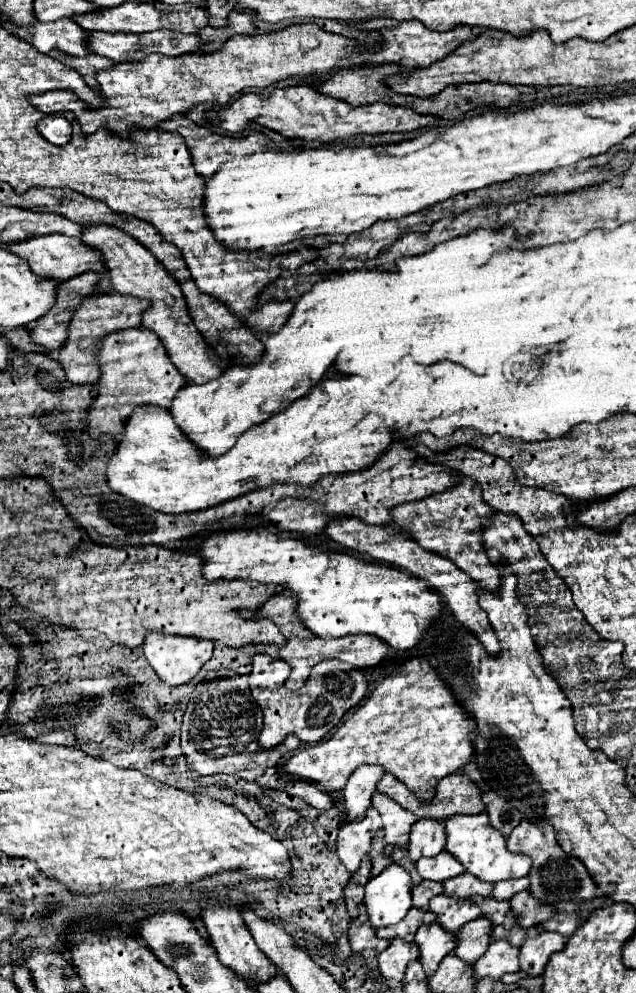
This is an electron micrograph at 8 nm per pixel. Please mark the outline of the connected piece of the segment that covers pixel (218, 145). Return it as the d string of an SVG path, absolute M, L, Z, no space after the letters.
M179 116L179 118L173 118L173 120L165 120L165 122L159 124L159 128L161 128L161 130L167 130L167 132L177 132L177 134L181 134L181 136L185 138L187 148L189 148L189 154L191 154L191 158L193 158L195 172L197 172L199 176L203 176L203 178L213 176L213 172L215 172L221 164L225 164L225 162L229 162L229 160L233 160L233 158L239 158L239 156L255 154L257 150L261 150L261 148L267 146L267 136L263 136L263 134L253 132L253 134L249 134L249 136L245 136L245 138L223 136L223 134L217 134L217 132L211 132L211 130L205 128L205 126L197 126L195 122L191 122L191 120L185 118L185 116Z

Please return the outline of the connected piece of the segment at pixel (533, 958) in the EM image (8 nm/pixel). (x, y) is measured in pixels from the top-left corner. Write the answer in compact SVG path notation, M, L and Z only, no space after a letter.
M543 932L537 938L527 940L521 946L521 970L529 976L539 976L549 962L551 954L563 950L567 944L567 938L559 932Z

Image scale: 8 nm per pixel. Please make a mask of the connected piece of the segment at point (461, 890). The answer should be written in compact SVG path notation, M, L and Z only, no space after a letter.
M465 872L463 876L455 876L455 878L449 878L443 882L445 886L445 896L465 896L465 898L471 898L475 894L481 894L481 896L491 896L493 892L493 884L485 884L481 880L477 880L475 876L469 876L469 872Z

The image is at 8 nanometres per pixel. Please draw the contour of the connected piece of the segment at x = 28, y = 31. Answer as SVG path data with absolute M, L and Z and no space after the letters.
M55 20L55 22L37 22L33 28L13 28L13 32L29 40L39 52L47 54L53 48L69 56L87 56L87 32L73 20Z

